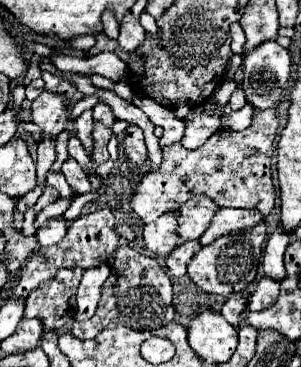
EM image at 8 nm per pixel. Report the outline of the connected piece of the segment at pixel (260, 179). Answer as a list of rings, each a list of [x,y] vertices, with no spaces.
[[[276,109],[256,111],[254,121],[244,131],[216,131],[202,147],[186,149],[180,143],[172,143],[162,149],[164,159],[160,169],[150,171],[140,179],[130,199],[132,211],[144,221],[152,223],[162,213],[176,209],[190,197],[204,193],[222,207],[258,209],[268,215],[274,207],[274,183],[272,183],[272,153],[278,133]]]

